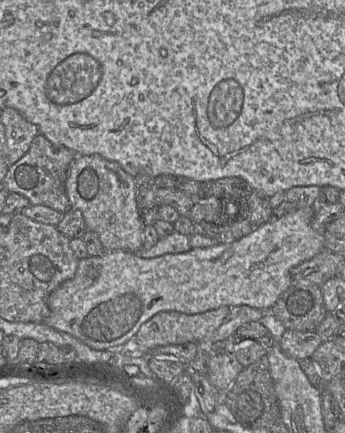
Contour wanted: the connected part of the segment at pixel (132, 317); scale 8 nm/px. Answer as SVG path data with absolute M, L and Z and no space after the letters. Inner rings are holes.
M315 207L295 208L292 211L284 214L279 218L272 218L265 223L253 228L242 238L231 243L219 243L207 248L192 248L185 253L165 254L154 258L143 258L136 253L116 250L106 251L99 256L88 256L80 259L75 276L72 279L64 281L57 287L47 298L47 304L50 309L50 315L43 321L49 327L56 330L66 332L92 349L104 350L115 346L122 346L131 340L139 330L140 326L149 320L152 316L161 311L177 311L185 314L203 313L209 310L217 309L222 306L239 306L248 305L260 310L270 310L277 299L289 288L292 284L291 270L305 260L314 257L324 249L323 231L317 230L312 226Z

